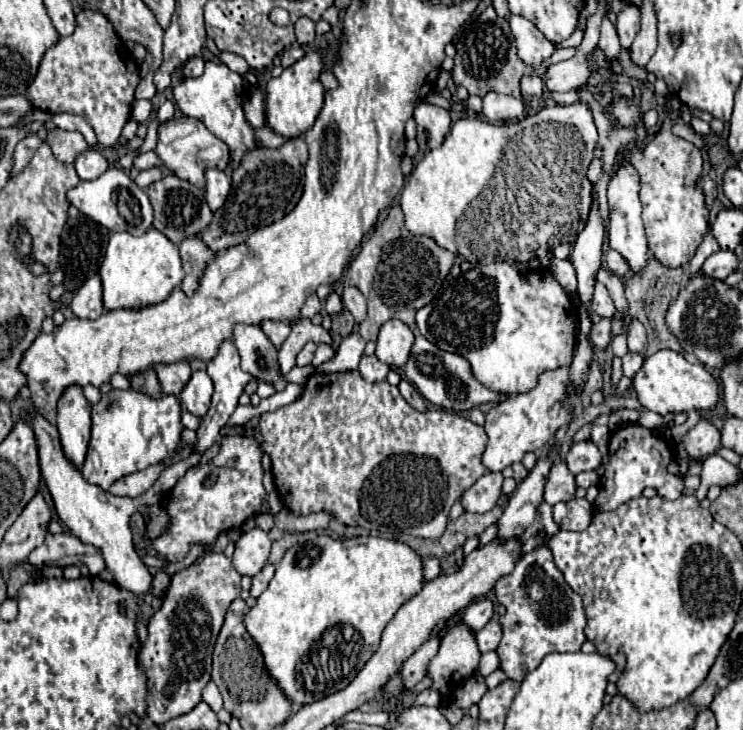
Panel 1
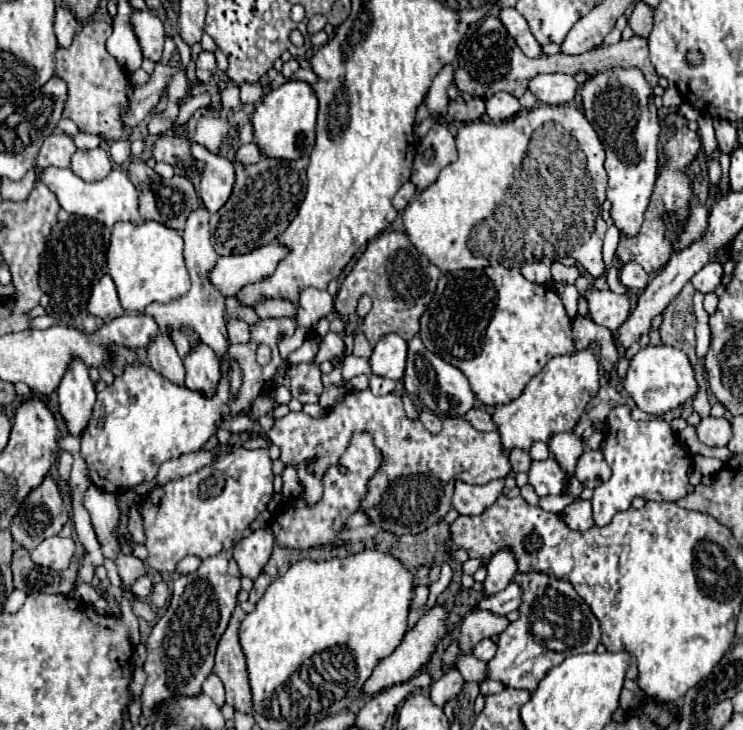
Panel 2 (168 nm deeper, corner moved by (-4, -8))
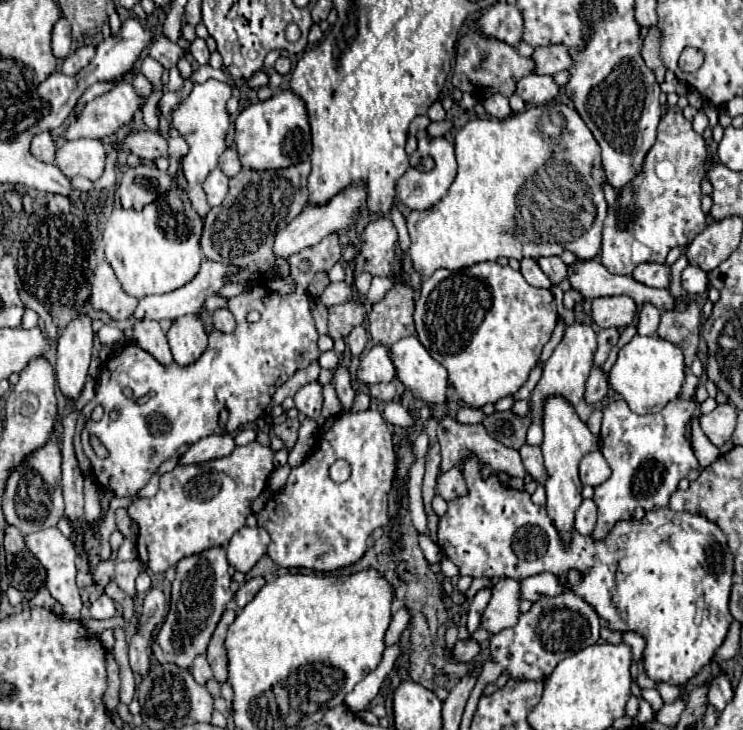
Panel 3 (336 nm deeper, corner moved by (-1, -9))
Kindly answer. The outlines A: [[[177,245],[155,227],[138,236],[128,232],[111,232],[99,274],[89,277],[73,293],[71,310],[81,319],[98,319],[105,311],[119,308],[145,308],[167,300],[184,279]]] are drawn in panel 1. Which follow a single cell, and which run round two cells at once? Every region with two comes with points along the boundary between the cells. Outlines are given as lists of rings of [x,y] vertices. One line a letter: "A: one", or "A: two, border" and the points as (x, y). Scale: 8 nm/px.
A: two, border (99, 274), (102, 288), (102, 304), (105, 310)

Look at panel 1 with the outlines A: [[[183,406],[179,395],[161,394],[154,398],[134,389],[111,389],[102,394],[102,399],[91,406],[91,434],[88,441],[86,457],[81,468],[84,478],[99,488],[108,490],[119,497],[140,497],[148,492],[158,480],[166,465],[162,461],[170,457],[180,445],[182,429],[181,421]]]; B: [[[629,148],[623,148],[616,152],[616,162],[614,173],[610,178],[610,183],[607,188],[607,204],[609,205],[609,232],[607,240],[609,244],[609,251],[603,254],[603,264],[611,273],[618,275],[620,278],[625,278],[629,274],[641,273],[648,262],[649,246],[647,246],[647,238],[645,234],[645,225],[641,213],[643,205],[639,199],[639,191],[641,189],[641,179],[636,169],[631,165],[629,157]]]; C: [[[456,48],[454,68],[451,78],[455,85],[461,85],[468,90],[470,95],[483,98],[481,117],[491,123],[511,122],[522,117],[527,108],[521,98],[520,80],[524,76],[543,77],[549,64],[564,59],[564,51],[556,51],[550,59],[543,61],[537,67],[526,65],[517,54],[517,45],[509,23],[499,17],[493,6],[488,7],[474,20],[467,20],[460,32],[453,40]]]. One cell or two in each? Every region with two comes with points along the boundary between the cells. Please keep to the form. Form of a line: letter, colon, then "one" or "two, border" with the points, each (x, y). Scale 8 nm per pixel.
A: two, border (161, 462), (150, 464), (145, 468), (118, 478), (108, 489)
B: two, border (609, 248), (613, 248), (625, 260), (631, 273)
C: two, border (483, 98), (489, 91), (504, 92), (520, 98)

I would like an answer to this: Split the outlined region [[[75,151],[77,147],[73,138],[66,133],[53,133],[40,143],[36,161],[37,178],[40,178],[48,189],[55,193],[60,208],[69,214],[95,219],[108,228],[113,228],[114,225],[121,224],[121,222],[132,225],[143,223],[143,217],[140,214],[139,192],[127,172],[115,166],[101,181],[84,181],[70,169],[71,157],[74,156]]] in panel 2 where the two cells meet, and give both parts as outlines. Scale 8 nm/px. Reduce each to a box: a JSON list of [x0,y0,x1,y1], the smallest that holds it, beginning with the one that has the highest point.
[[37,132,77,169],[37,167,143,228]]

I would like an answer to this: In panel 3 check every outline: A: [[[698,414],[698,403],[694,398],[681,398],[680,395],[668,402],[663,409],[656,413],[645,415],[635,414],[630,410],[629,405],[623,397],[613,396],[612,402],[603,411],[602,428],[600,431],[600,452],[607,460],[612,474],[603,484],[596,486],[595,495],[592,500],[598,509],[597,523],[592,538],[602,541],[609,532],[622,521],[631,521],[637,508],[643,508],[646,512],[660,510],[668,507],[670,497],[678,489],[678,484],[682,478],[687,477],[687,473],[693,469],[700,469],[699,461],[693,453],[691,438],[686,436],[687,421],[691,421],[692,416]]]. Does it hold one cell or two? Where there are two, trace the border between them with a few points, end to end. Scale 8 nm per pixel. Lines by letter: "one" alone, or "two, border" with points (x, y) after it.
A: one

